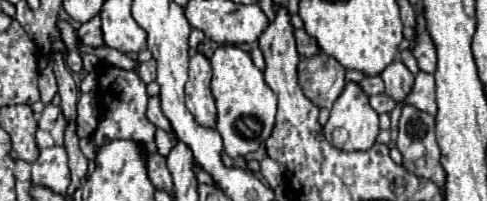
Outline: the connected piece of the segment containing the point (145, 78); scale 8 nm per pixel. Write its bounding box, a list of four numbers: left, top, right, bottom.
[138,60,156,84]

